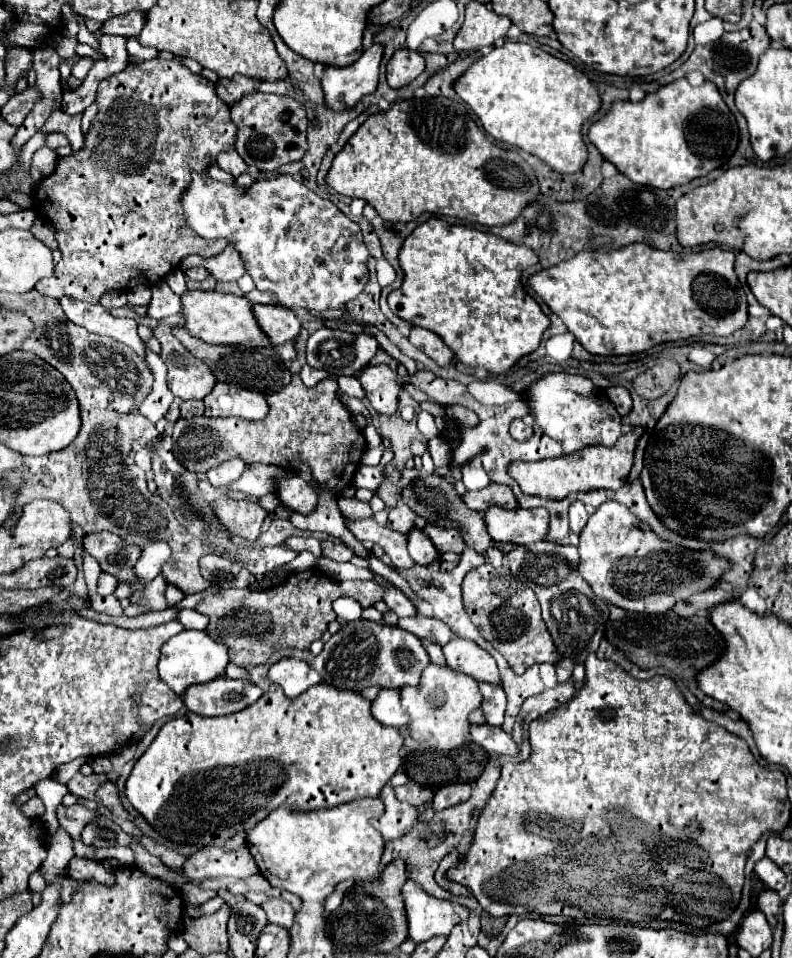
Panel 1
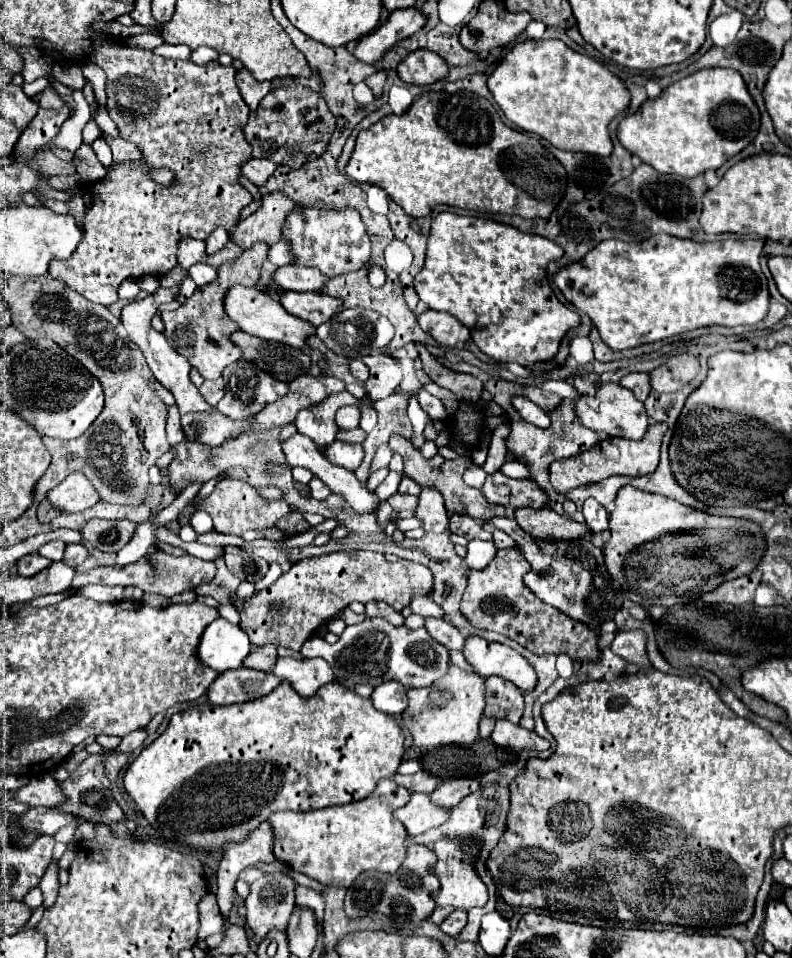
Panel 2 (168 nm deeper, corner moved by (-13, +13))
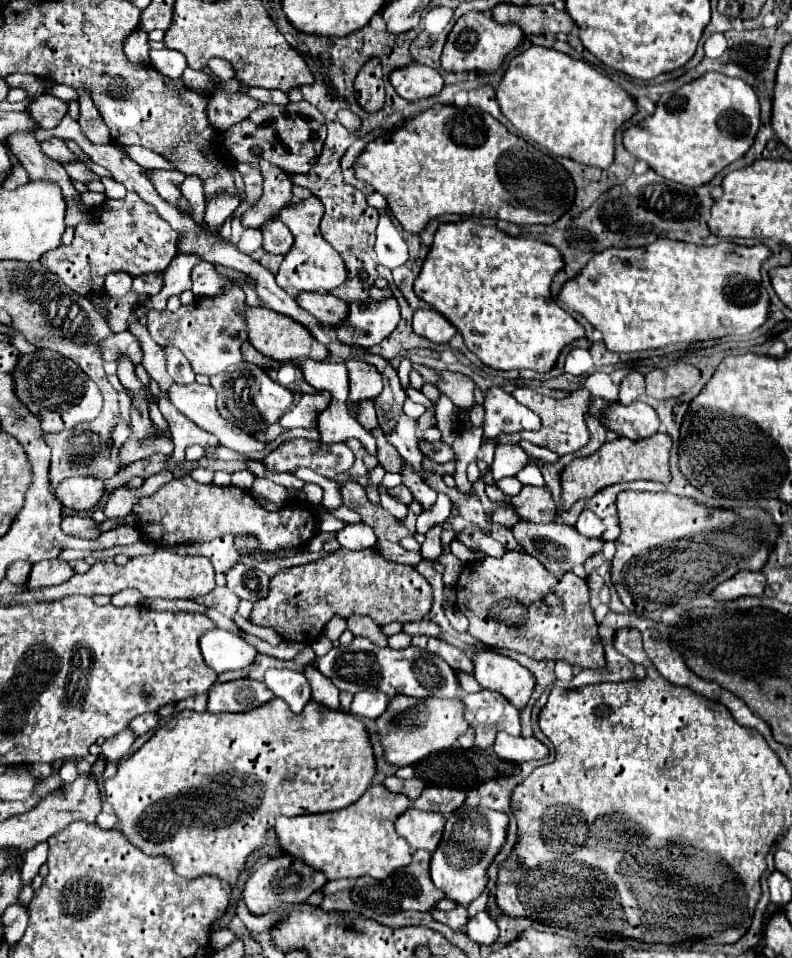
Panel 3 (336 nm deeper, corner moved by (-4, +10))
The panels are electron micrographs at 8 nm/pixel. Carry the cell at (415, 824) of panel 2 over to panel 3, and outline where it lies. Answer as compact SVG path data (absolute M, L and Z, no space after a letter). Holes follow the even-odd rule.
M411 807L409 811L397 817L395 831L409 843L413 851L417 849L433 851L441 841L445 819L447 819L445 815L417 811L415 807Z

